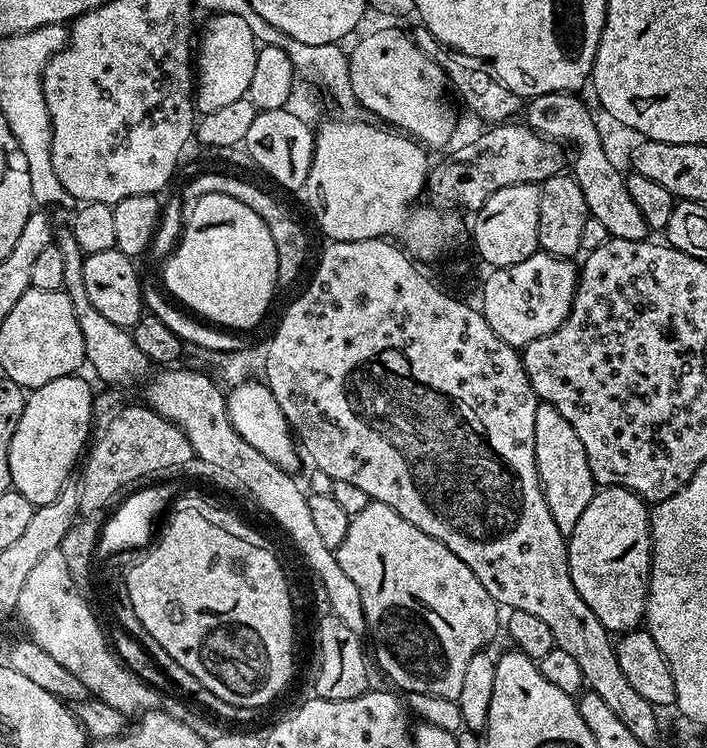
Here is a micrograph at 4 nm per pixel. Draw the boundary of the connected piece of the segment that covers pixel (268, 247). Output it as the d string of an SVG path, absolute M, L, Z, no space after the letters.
M206 194L191 208L175 251L164 264L163 287L185 309L213 325L228 330L254 327L278 291L278 254L266 222L250 206L226 194Z

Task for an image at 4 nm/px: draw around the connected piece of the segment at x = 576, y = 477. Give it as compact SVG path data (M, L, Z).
M543 402L537 403L534 414L534 450L540 485L550 506L550 514L560 532L570 533L574 526L578 526L582 510L590 506L592 497L598 491L598 485L592 476L586 450L578 434L574 432L574 426L570 426L570 422L566 422L566 418L560 416L554 406Z

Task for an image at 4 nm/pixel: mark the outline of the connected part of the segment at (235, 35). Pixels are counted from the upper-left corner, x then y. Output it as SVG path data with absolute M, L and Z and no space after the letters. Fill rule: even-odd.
M222 13L208 18L204 24L204 33L198 36L198 51L194 56L194 103L197 113L213 112L222 106L230 106L230 102L245 99L250 86L250 78L254 78L254 62L258 43L251 33L246 19L234 13Z

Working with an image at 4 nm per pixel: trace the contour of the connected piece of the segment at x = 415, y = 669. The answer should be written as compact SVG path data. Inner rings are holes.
M370 502L366 510L350 517L346 538L335 550L338 566L346 570L350 582L358 586L362 594L362 610L368 623L367 635L372 636L372 648L376 651L374 664L381 668L405 694L417 692L438 698L456 700L462 694L462 682L466 678L466 666L474 654L485 651L488 643L502 628L502 612L496 600L490 598L486 586L442 542L422 534L418 526L406 522L390 506Z

